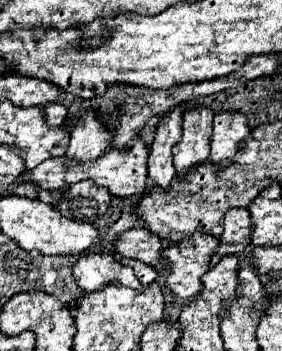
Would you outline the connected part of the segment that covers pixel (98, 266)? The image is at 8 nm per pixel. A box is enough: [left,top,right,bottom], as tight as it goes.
[73,252,143,292]

